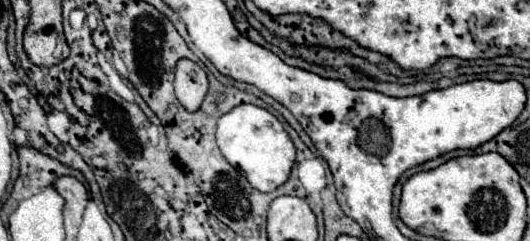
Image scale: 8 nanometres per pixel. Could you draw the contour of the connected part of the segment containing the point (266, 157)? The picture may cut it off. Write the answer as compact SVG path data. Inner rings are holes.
M251 104L235 106L217 120L217 146L225 160L243 170L249 184L259 192L273 192L285 184L295 164L295 146L281 122L271 112Z

